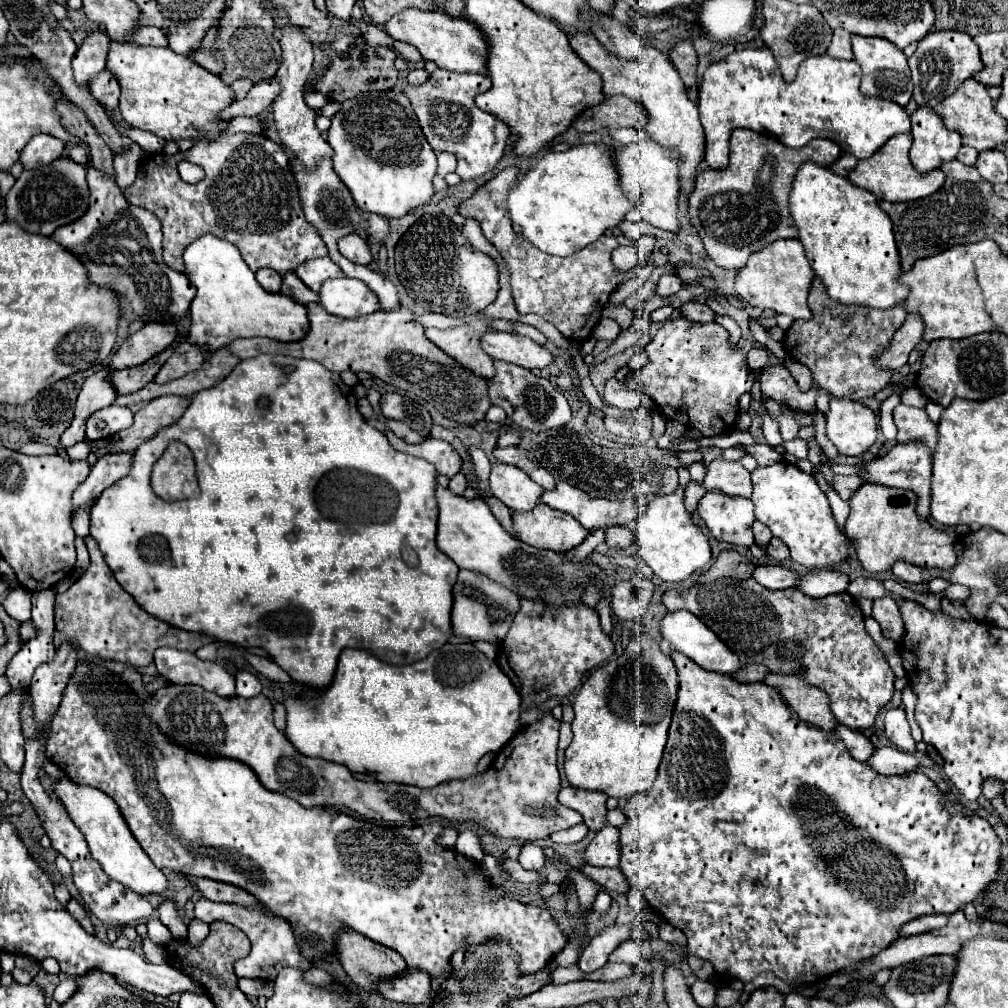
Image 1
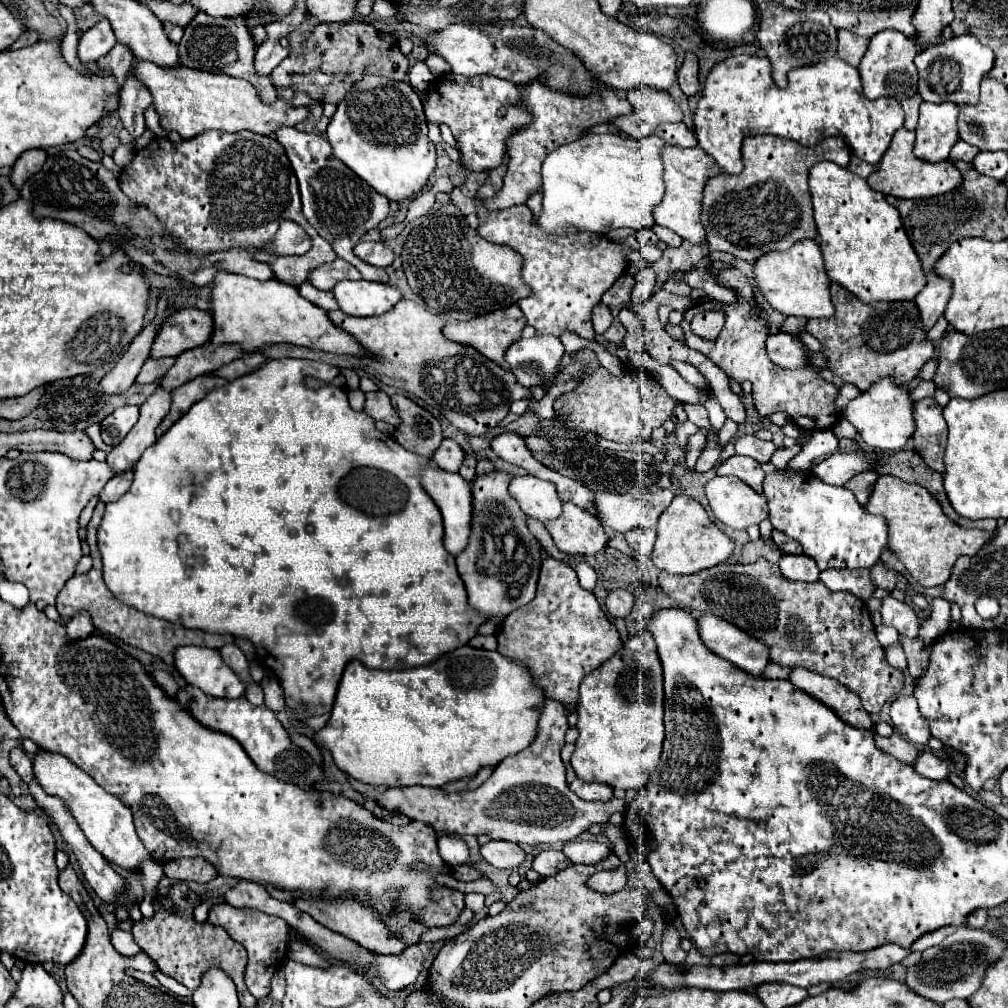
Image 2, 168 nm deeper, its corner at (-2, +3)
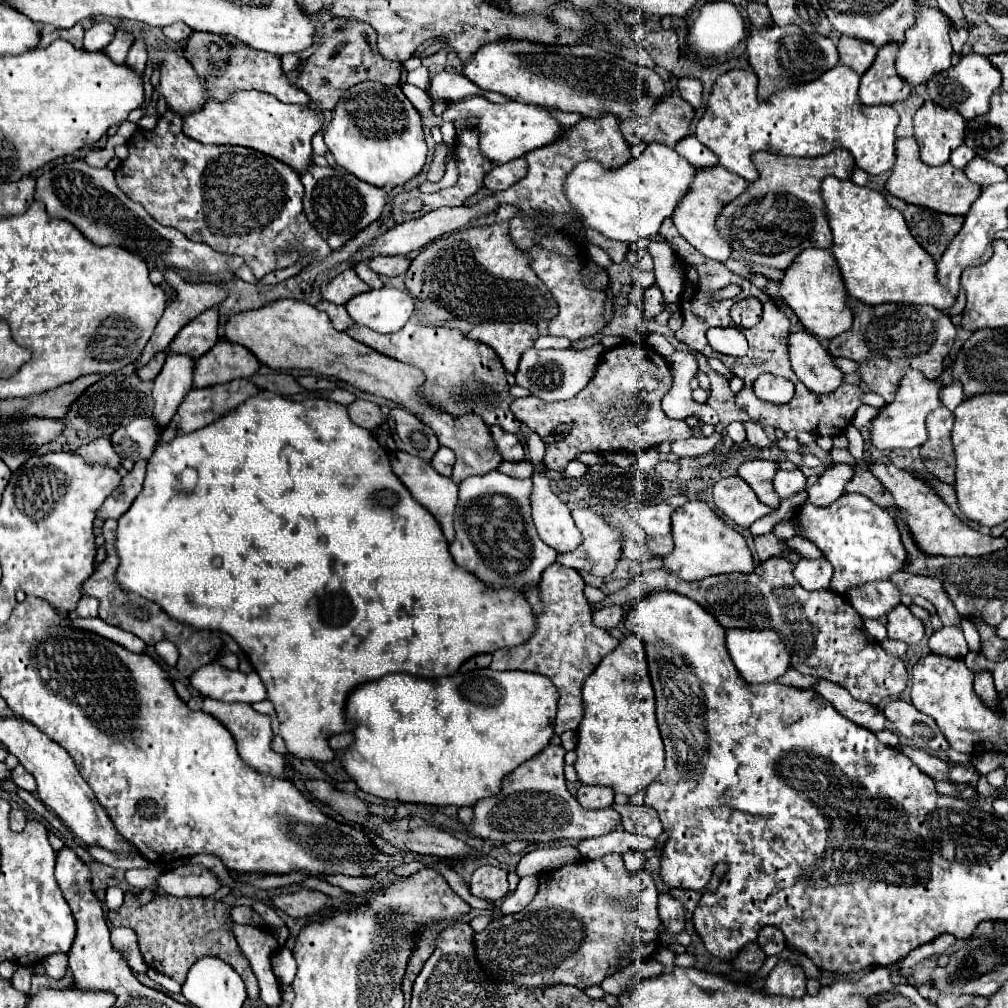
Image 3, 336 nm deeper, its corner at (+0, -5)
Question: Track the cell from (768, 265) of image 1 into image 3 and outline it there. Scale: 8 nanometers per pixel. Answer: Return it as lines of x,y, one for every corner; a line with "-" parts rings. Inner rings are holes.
804,249
792,265
784,269
778,283
778,297
794,311
806,331
822,339
832,339
852,327
852,311
846,303
844,283
840,283
836,261
832,261
832,253
828,249

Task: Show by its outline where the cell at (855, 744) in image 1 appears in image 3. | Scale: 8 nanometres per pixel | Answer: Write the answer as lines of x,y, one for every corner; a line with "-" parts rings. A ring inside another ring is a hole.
900,745
898,747
920,771
924,771
928,777
932,777
934,781
948,781
946,779
946,773
948,773
948,769
950,769
950,765
948,765
948,761
944,761
944,759
938,759
938,757
932,757
928,751
924,751
924,749
912,749
912,747
908,747
908,745

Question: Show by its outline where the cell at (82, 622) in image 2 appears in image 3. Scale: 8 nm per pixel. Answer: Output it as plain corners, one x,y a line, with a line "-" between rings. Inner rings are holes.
82,597
76,607
78,617
98,617
98,601
94,597

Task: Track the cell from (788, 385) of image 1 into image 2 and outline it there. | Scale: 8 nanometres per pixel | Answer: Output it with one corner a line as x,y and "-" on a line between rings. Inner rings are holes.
738,297
736,307
726,305
726,303
716,303
716,301
700,303
700,305
690,307
684,313
684,321
680,323
680,327
684,329
684,345
704,353
726,375
732,375
738,383
748,381
748,379
752,381
752,399
762,417
770,417
772,413
782,411
782,413
790,415
794,425
808,429
808,431
830,429
838,423
838,419
840,419
840,411
836,407
836,395
840,391
838,385
824,381
820,375
810,373
810,370
785,369
770,361
770,357
766,353
766,339
770,335
770,319
766,319
764,309
760,305
750,307
744,297
-
714,305
726,313
726,323
724,323
718,339
708,341
708,339
702,339
700,335
692,333
690,321
696,313
700,313
702,309
710,309

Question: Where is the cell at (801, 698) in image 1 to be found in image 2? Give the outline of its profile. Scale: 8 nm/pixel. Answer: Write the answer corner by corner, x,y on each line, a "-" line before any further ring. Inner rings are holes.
802,667
794,669
788,679
794,681
798,689
810,693
818,701
824,701
828,707
832,707
838,713
838,717
842,717
842,721
846,721
848,725
858,729
874,727
870,715
860,709
860,697
856,693
850,693
850,689
846,689
846,685
842,685
840,681
822,677

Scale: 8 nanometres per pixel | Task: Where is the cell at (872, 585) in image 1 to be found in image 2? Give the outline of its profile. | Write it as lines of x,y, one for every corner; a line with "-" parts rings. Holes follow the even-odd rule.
874,565
870,571
872,571
872,581
876,583
876,587
888,589
888,591
892,591
896,587
898,577
892,569
886,569
884,565

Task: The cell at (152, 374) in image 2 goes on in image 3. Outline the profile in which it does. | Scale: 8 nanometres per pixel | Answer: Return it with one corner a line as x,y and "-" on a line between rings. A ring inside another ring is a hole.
156,353
156,357
154,357
146,367
142,367
142,369
138,371
138,377
140,377
142,381
152,381
152,379
156,379
156,375
162,371
164,361
166,361
166,353

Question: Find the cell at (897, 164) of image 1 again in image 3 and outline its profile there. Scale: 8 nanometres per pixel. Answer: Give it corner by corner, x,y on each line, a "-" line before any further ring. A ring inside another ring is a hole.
914,137
896,141
896,163
892,167
892,175
884,185
884,191
890,195
920,207
928,207
932,211
942,211
948,215
966,215
974,199
980,195
980,185
972,183
962,169
944,163
940,167
930,167
920,161
918,145

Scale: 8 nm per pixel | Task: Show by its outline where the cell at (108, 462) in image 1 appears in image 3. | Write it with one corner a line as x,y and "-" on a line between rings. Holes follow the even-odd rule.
168,355
160,375
154,379
150,419
160,429
166,429
190,389
192,389
192,359
184,355

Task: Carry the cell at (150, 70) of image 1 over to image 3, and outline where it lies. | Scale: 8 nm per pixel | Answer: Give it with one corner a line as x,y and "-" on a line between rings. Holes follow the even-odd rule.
206,89
206,103
200,111
182,115
184,135
200,143
214,145
242,145
260,153
276,157
292,165
298,173
304,171
312,155
312,137
322,127
322,113
314,109
300,109
288,105
262,91
234,91
226,101
218,101
210,89

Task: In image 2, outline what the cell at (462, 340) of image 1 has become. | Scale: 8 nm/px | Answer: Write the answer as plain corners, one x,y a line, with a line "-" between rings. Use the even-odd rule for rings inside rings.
510,305
506,309
498,309
494,313
488,313
488,315
470,319
470,321
448,323
444,327
444,335
450,337
452,341
458,341
458,343
464,343
464,345
472,345
484,357
488,357
490,361
498,363
502,369
508,369
510,371
510,365
504,361
504,353
506,353
506,349
508,349
510,343
514,343
514,341
518,341
522,337
522,329
524,327
526,327
524,313
518,309
518,305

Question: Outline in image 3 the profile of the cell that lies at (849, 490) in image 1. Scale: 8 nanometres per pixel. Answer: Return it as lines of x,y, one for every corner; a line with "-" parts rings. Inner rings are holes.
856,469
852,481
846,485
846,491
860,493
860,495
868,497
872,503
876,503
878,507
884,507
884,509
892,507
890,493
880,485
880,481
876,481
876,477
872,477
872,473
868,473
864,469

